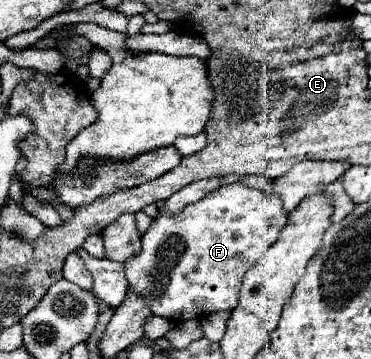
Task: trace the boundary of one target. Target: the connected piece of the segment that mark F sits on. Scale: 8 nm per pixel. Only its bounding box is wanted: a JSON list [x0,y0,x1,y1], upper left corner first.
[125,183,285,321]

